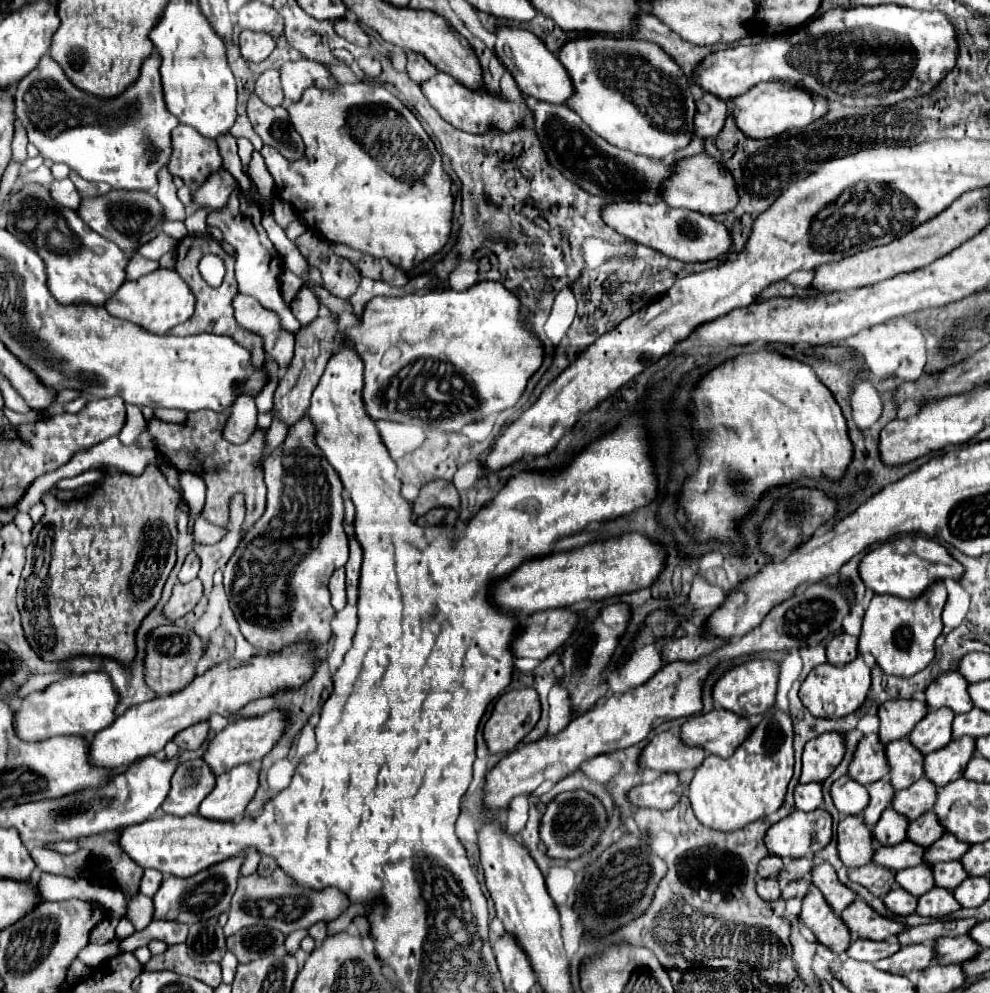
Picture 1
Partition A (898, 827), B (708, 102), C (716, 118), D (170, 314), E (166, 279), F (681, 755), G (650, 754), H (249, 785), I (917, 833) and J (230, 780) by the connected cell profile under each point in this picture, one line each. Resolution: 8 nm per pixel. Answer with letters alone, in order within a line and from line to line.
A
B C
D E
F G
H J
I

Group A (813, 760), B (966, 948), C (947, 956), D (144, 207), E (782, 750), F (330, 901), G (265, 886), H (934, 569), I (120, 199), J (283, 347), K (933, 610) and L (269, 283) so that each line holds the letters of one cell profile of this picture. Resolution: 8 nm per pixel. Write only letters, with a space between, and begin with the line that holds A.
A
B C
D I
E
F G
H
J
K
L

